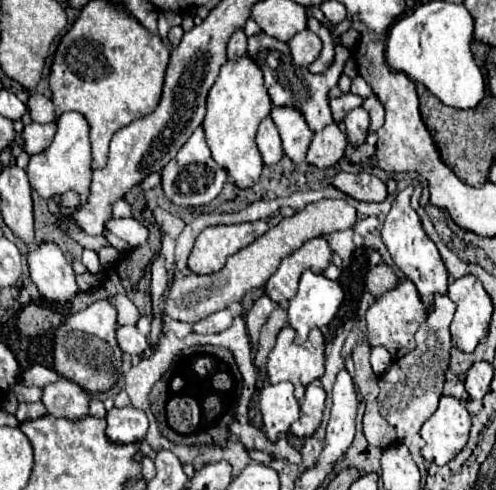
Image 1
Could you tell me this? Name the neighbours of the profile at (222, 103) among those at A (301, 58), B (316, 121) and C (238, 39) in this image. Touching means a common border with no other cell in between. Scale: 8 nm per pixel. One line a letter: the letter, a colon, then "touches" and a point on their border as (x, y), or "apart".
A: apart
B: touches (263, 78)
C: touches (237, 58)

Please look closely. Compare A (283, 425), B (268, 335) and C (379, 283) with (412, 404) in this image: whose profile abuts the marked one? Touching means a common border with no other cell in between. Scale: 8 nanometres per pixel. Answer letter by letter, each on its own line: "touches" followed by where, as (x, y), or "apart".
A: apart
B: apart
C: apart

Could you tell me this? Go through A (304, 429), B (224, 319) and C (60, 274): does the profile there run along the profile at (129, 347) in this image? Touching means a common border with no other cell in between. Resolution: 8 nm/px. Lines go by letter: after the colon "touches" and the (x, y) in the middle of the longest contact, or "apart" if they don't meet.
A: apart
B: apart
C: apart

